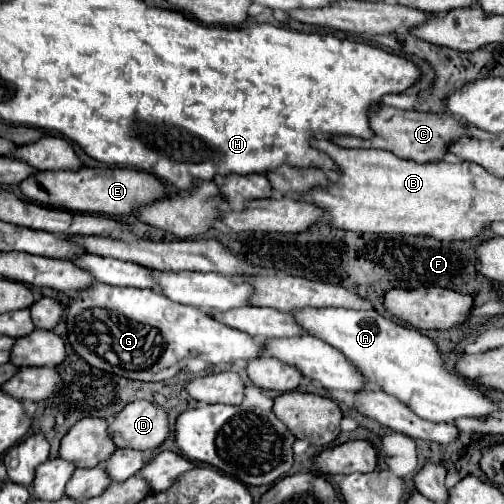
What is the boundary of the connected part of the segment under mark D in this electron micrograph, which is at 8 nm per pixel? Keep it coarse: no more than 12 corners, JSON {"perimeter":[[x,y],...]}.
{"perimeter":[[134,401],[116,415],[118,447],[156,449],[170,435],[168,411]]}

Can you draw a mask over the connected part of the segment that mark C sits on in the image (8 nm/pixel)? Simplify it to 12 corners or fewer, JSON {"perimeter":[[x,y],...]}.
{"perimeter":[[368,111],[372,137],[332,135],[340,147],[376,147],[416,163],[438,161],[464,135],[452,115]]}

